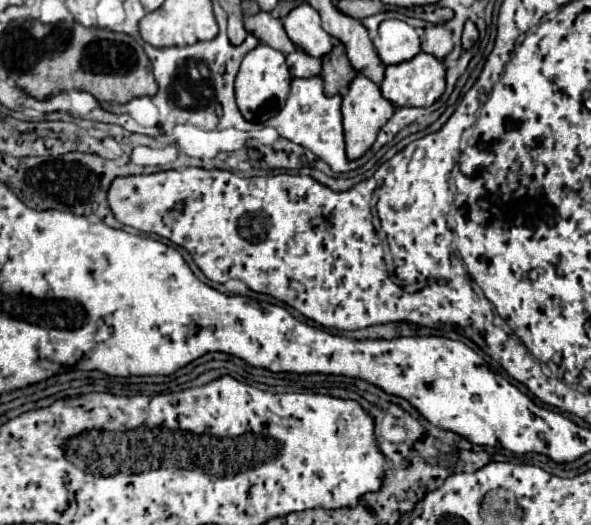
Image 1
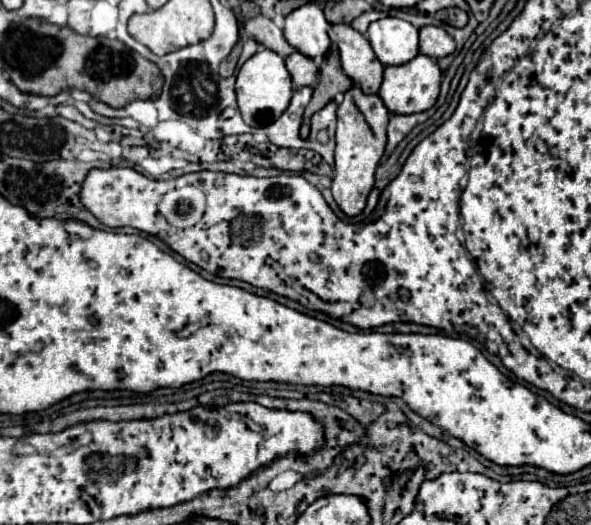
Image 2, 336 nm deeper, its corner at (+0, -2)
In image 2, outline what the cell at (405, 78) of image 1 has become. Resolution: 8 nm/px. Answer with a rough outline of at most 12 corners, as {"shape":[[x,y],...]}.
{"shape":[[419,54],[385,68],[379,96],[393,114],[429,110],[437,60]]}

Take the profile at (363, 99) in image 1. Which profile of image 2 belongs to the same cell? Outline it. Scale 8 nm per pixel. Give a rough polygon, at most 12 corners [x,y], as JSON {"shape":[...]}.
{"shape":[[359,86],[337,108],[333,198],[357,216],[375,184],[389,110]]}

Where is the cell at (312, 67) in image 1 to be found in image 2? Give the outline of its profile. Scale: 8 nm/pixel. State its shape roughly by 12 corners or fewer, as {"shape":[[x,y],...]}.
{"shape":[[295,52],[285,64],[295,86],[315,86],[319,68]]}

